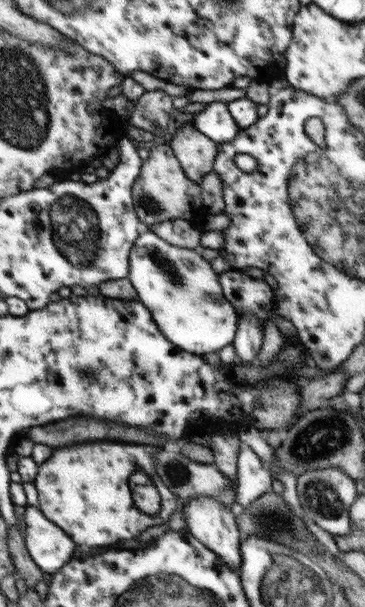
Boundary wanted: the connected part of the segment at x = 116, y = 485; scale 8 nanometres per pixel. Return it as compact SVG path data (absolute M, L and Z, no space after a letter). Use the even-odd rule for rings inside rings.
M89 442L57 448L51 458L39 465L32 482L38 492L38 508L45 518L63 528L76 545L107 546L117 540L138 538L146 528L165 524L177 510L176 496L155 470L155 451L159 451L159 447L125 442ZM137 470L145 472L159 490L161 509L155 514L141 512L133 502L129 476Z

